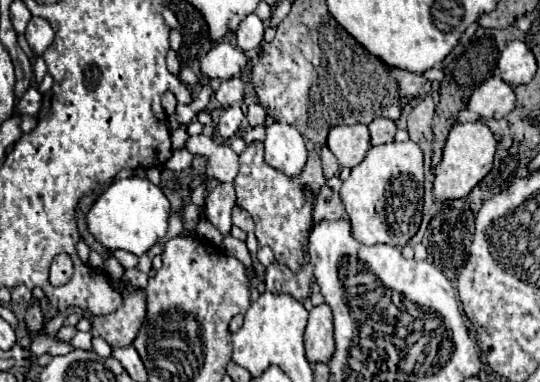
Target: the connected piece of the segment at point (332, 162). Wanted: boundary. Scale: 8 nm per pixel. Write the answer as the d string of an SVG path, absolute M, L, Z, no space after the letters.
M322 148L320 158L322 158L322 170L324 170L324 178L332 178L332 176L336 176L336 174L340 172L338 160L334 158L334 154L332 154L328 148Z

